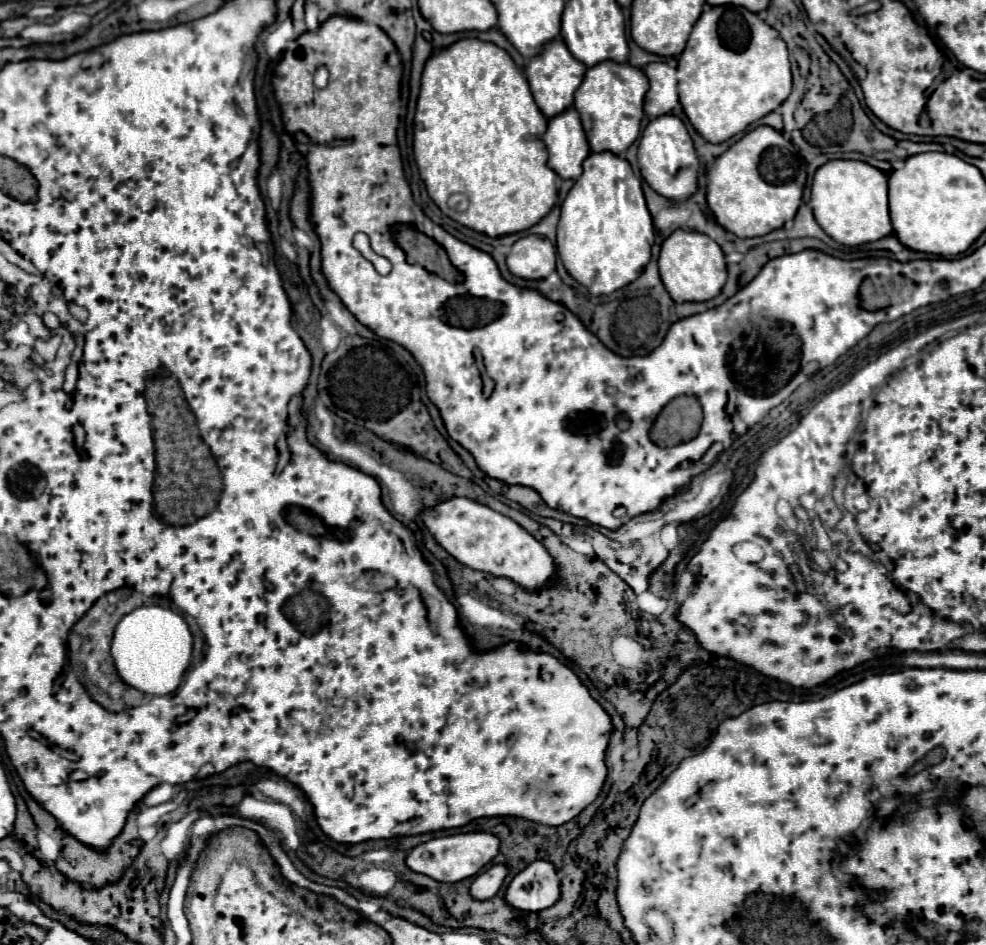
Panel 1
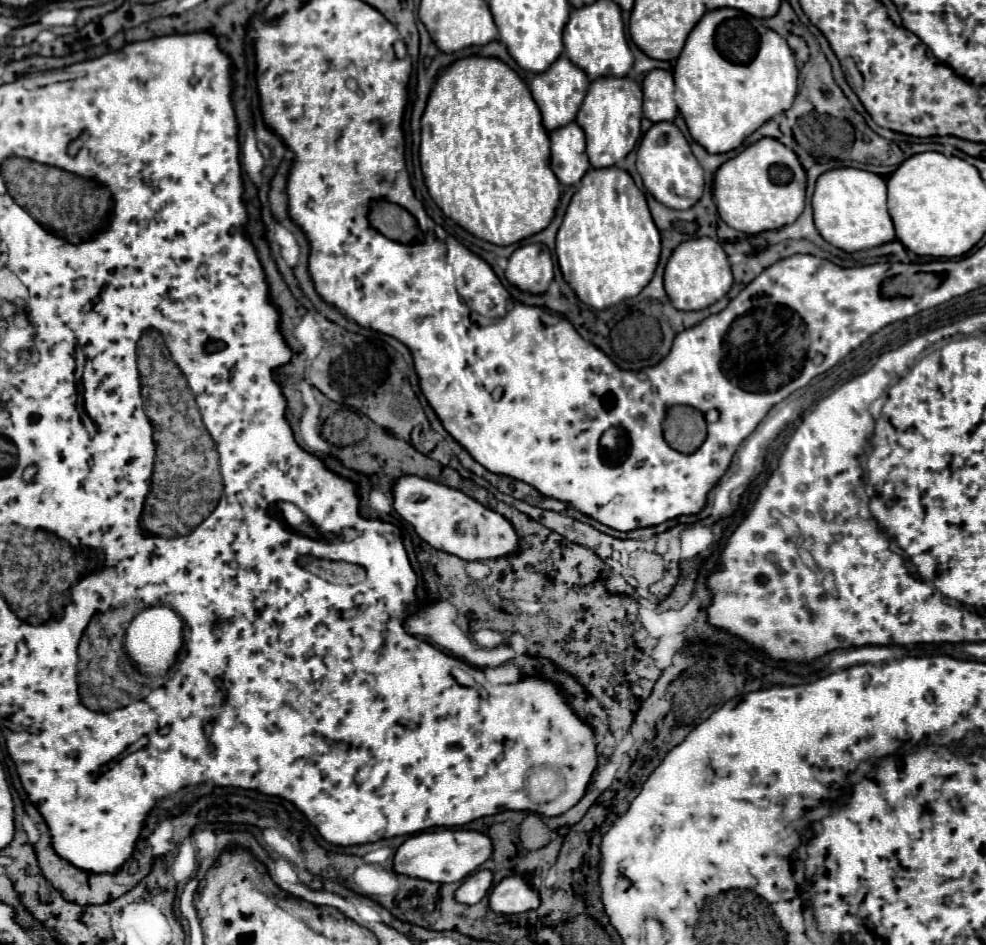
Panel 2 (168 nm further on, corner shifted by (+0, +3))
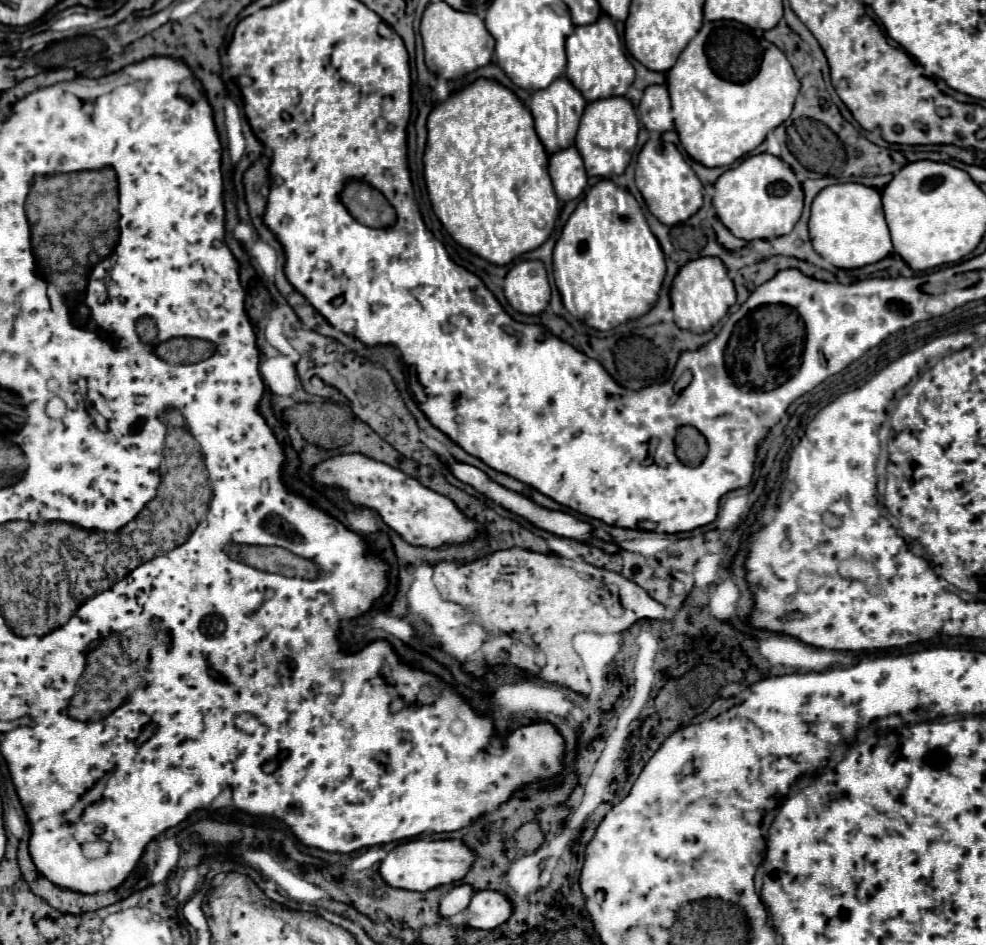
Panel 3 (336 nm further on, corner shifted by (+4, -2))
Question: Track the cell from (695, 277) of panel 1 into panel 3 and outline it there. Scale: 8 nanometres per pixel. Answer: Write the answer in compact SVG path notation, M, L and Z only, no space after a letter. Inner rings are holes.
M695 258L695 262L687 262L679 274L675 274L671 290L669 290L671 306L673 306L673 316L675 324L679 328L687 328L693 332L705 332L709 330L715 322L719 322L729 306L735 304L735 288L731 278L727 276L727 268L719 258Z

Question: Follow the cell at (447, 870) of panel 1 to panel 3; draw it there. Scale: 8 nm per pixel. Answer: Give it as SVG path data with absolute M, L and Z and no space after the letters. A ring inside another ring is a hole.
M409 840L395 846L387 858L381 862L381 878L395 888L427 892L437 886L447 886L459 882L473 866L475 852L461 840Z

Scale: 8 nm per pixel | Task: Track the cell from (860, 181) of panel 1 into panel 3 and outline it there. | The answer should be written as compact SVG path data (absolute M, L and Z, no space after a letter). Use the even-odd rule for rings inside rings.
M857 182L825 186L811 204L809 236L817 254L837 268L861 268L893 254L881 192Z

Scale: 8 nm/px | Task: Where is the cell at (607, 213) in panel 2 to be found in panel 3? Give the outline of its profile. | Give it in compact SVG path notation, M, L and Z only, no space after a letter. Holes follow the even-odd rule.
M599 180L593 188L589 188L575 212L569 216L555 244L553 278L565 308L595 330L611 330L619 324L625 324L627 320L645 314L655 304L657 292L665 278L665 254L657 238L651 234L641 206L635 202L629 190L611 180Z

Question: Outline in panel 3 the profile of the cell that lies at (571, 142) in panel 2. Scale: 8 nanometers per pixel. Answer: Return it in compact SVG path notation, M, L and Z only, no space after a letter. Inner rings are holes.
M567 146L549 156L549 176L561 202L581 196L587 188L587 172L575 146Z

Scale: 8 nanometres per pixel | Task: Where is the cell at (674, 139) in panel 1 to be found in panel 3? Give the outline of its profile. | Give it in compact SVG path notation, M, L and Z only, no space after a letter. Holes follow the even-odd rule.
M651 134L637 156L635 184L643 194L651 214L667 226L673 226L677 222L691 218L703 204L703 186L697 174L685 162L677 146L671 142L665 142L659 134Z

